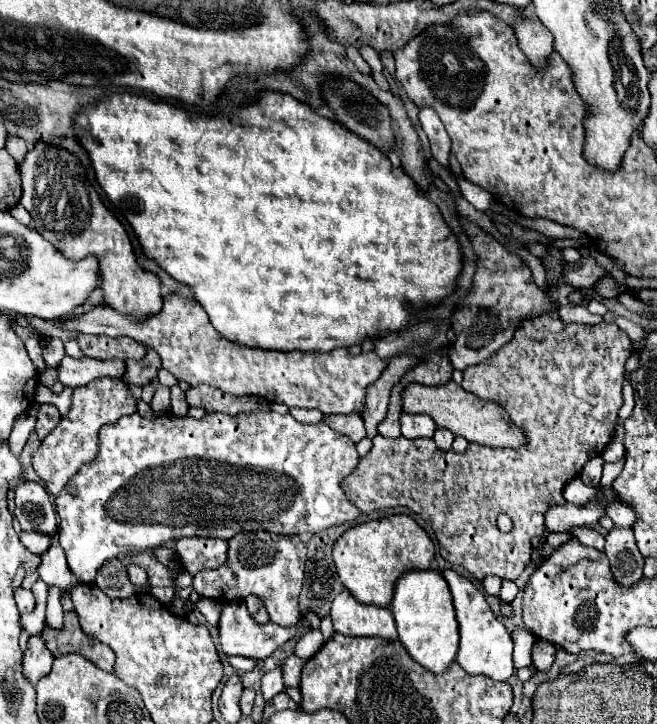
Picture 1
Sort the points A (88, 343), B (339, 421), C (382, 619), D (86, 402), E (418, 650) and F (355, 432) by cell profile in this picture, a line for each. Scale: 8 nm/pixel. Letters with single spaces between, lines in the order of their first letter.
A
B F
C
D
E

